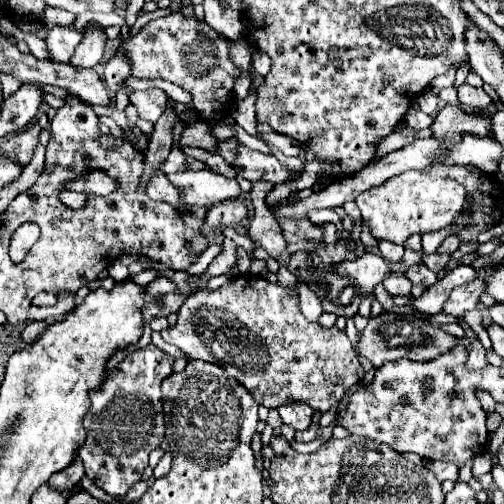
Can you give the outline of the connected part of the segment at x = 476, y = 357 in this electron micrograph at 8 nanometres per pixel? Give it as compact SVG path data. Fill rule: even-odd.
M463 316L457 318L457 324L463 326L465 336L471 340L471 350L469 350L467 368L471 368L471 370L473 370L473 368L485 368L485 366L487 366L487 362L485 362L485 350L483 350L481 342L479 342L477 334L469 328L469 324L463 320Z

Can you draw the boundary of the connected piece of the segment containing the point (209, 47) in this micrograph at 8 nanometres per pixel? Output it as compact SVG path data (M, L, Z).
M173 12L165 18L157 18L151 20L149 24L145 24L141 28L141 32L137 36L131 36L121 48L121 54L127 56L129 66L131 66L131 76L133 78L163 78L169 80L177 86L181 86L183 90L193 94L193 112L201 118L207 120L211 116L227 116L231 112L229 102L233 100L233 80L239 76L239 70L235 68L235 64L229 60L229 42L219 36L213 28L209 28L203 20L197 20L195 16L185 16L183 12Z

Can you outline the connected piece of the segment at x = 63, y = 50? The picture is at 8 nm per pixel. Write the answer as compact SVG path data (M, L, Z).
M55 26L47 32L45 44L49 52L49 60L53 62L69 62L75 46L81 42L83 32L75 30L73 26Z

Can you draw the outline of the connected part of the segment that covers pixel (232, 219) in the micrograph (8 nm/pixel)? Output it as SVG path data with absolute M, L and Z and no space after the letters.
M227 200L207 210L205 222L209 228L225 228L225 226L237 226L247 216L247 206L241 200Z

